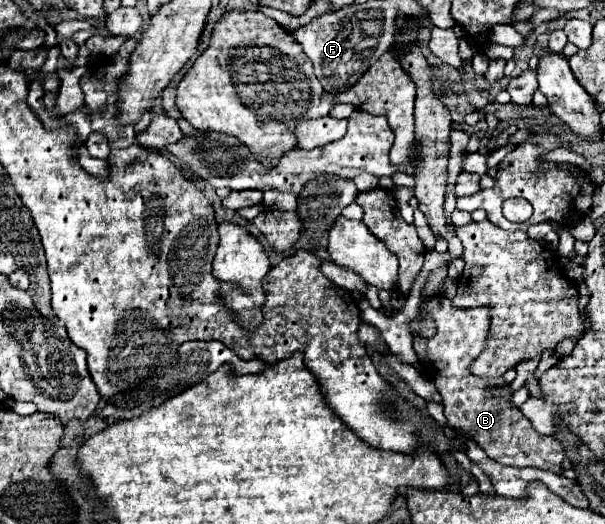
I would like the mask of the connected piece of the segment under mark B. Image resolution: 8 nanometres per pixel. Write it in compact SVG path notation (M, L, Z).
M432 297L428 301L428 311L438 331L434 337L414 337L414 351L432 377L436 389L442 395L444 415L452 429L468 433L490 459L512 465L512 467L538 467L552 473L562 473L564 449L554 437L544 437L534 431L532 423L518 411L510 407L510 387L504 387L500 379L480 379L470 373L470 363L484 349L484 339L488 335L488 307L476 309L456 309L446 297Z

